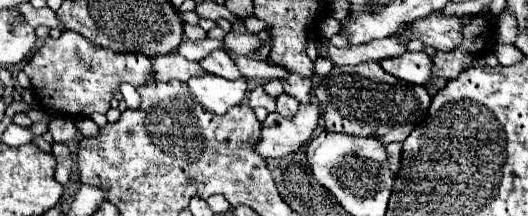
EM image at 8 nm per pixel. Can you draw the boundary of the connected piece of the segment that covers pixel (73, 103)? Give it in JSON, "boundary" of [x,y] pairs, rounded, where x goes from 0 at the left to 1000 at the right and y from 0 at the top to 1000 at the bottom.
{"boundary":[[[117,144],[110,181],[91,171],[72,245],[49,292],[45,338],[61,384],[64,440],[72,440],[76,505],[136,532],[136,551],[201,523],[208,505],[208,458],[231,384],[265,403],[295,375],[295,338],[280,264],[269,264],[265,245],[216,245],[208,227],[178,218],[140,144]]]}

